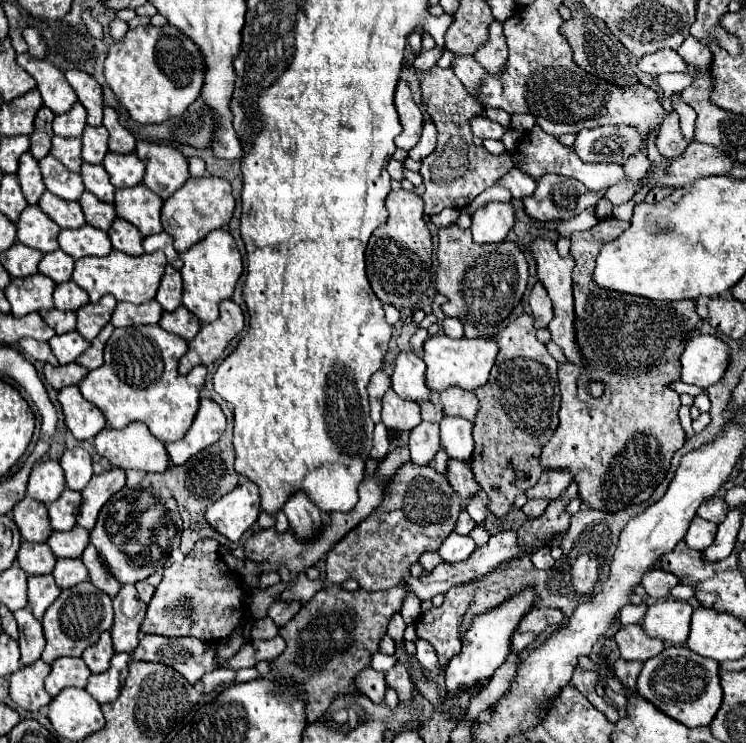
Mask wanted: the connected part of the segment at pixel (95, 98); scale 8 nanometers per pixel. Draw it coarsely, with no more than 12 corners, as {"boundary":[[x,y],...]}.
{"boundary":[[80,69],[66,81],[88,109],[88,125],[102,125],[104,103],[98,81]]}

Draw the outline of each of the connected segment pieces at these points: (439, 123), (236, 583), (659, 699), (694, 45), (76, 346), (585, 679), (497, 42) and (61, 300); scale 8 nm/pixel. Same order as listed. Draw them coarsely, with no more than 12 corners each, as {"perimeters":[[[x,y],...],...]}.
{"perimeters":[[[452,69],[418,73],[438,149],[424,213],[464,209],[512,167],[472,141],[476,103]],[[202,539],[164,569],[142,633],[218,643],[242,581]],[[674,645],[644,663],[636,693],[686,727],[722,703],[718,661]],[[686,39],[678,53],[686,63],[702,69],[712,53],[698,39]],[[76,331],[48,343],[60,365],[76,361],[90,345]],[[574,671],[574,685],[598,711],[616,723],[618,711],[596,693],[598,671]],[[500,21],[474,58],[490,74],[504,70],[508,47]],[[74,281],[56,285],[54,307],[78,311],[88,293]]]}

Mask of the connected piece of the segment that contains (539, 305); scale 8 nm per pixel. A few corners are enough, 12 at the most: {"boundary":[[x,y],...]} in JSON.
{"boundary":[[540,281],[530,293],[536,329],[548,327],[552,301]]}

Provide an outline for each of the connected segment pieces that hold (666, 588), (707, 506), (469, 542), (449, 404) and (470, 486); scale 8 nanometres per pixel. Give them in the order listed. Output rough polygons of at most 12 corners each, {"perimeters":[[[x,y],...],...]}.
{"perimeters":[[[660,567],[646,573],[642,587],[652,599],[670,597],[680,583],[674,573]],[[718,495],[710,497],[698,515],[712,523],[722,523],[728,505]],[[450,533],[438,553],[444,561],[468,559],[478,547],[472,537]],[[462,389],[440,393],[444,413],[474,421],[476,395]],[[450,459],[446,477],[466,501],[478,493],[466,461]]]}

